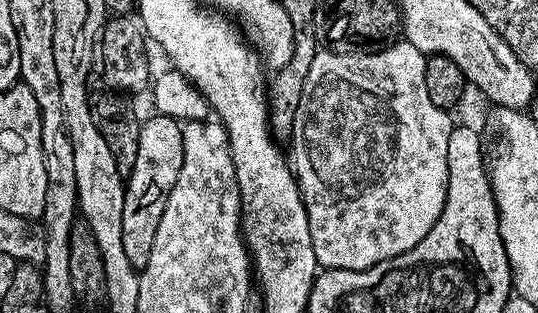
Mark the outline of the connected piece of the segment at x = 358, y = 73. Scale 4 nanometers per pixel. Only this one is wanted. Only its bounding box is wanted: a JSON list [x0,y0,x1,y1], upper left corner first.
[291,40,455,270]

